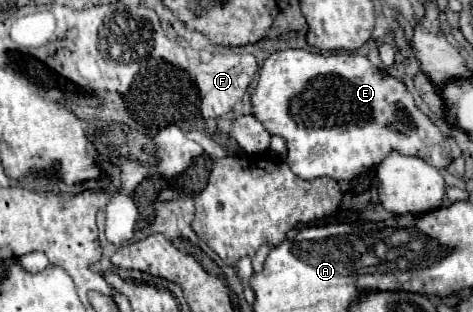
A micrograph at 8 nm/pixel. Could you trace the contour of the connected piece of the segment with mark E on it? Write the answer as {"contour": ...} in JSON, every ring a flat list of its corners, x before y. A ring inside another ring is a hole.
{"contour":[[305,49,271,53,251,93,251,113,271,135,285,139,287,165,301,179,331,177,351,181,357,175,369,173,369,169,379,165,391,151,417,155,437,169,445,169,451,161,449,145,441,139,441,129,419,111,405,83,357,53,311,53]]}

